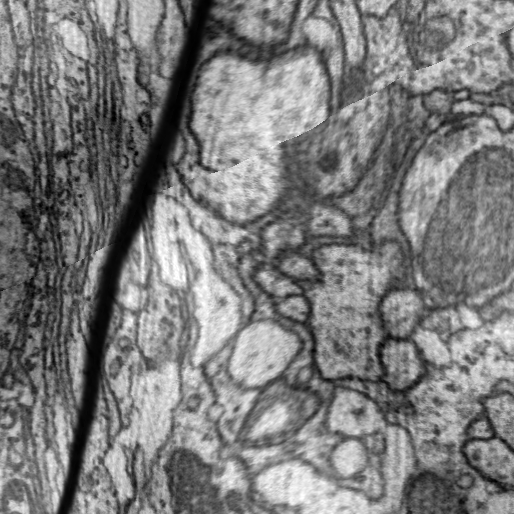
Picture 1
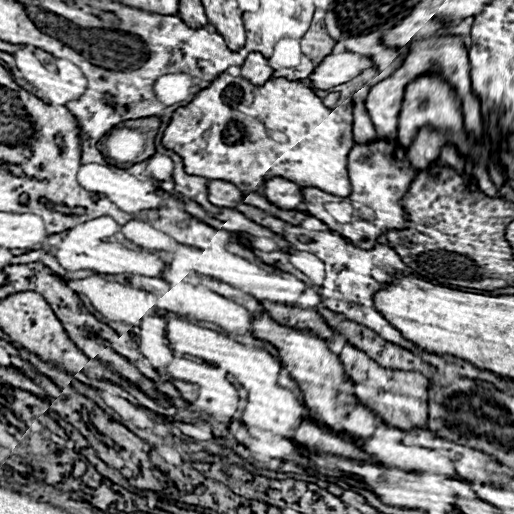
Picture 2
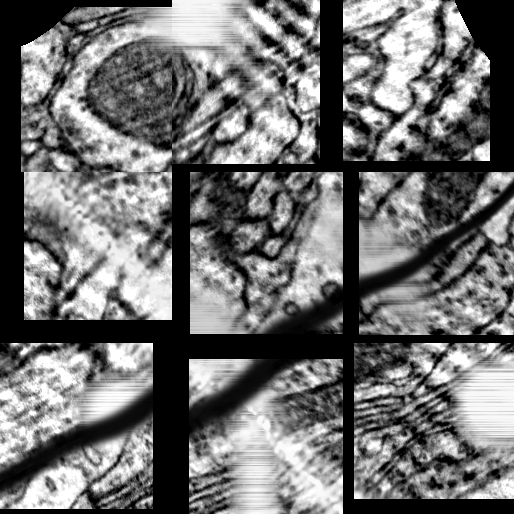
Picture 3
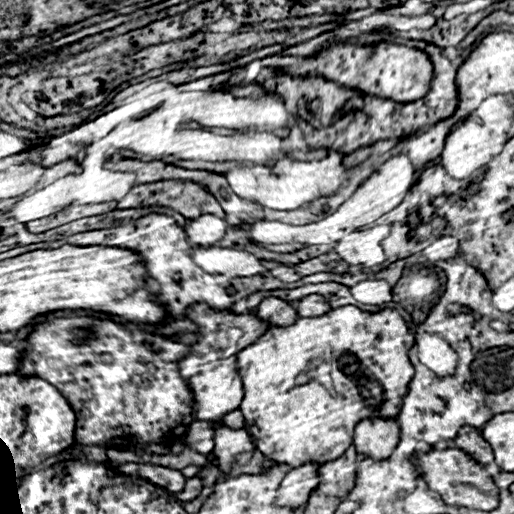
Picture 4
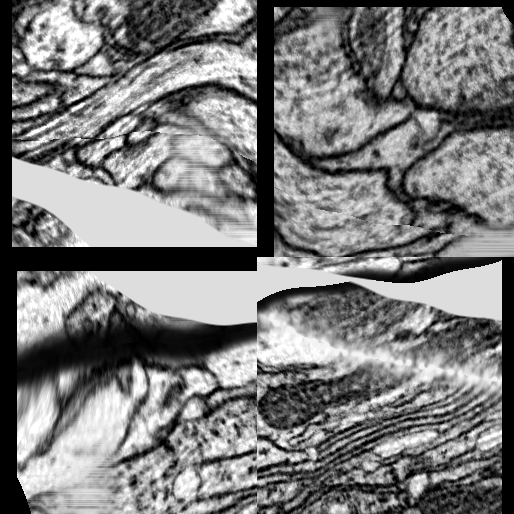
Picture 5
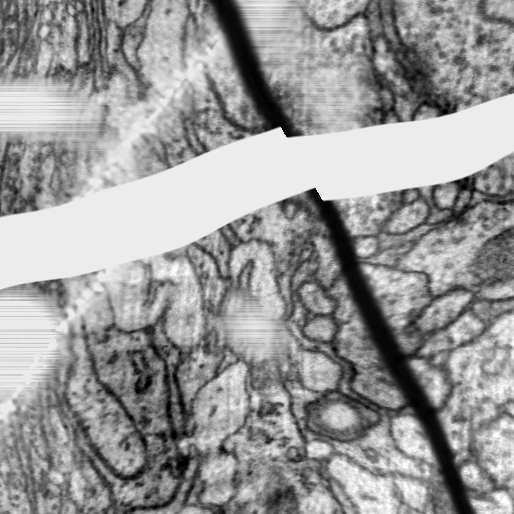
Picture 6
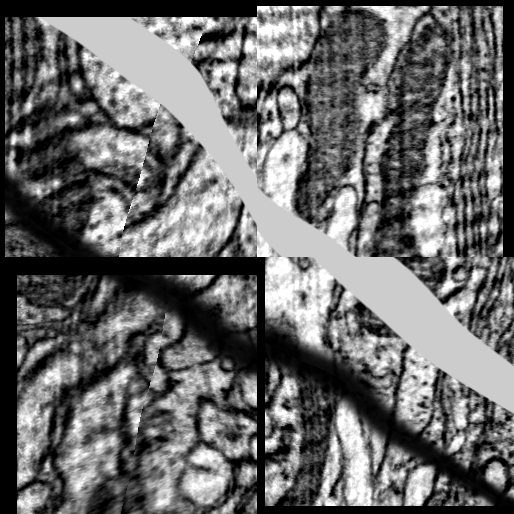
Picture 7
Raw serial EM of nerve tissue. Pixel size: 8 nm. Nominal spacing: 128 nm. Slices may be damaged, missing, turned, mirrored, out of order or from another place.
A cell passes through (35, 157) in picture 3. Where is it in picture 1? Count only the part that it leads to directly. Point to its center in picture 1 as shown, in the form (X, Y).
(439, 101)

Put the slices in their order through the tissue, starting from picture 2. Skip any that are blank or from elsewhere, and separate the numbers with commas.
2, 4, 6, 1, 3, 5, 7

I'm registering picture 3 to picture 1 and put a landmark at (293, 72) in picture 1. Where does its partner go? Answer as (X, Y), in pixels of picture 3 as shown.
(124, 312)

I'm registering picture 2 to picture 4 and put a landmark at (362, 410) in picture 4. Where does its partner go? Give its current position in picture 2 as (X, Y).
(243, 95)

